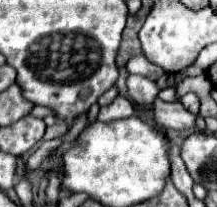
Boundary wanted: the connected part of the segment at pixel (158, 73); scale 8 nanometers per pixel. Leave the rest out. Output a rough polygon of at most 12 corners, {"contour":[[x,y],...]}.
{"contour":[[142,53],[127,62],[129,73],[145,75],[154,81],[165,74]]}

